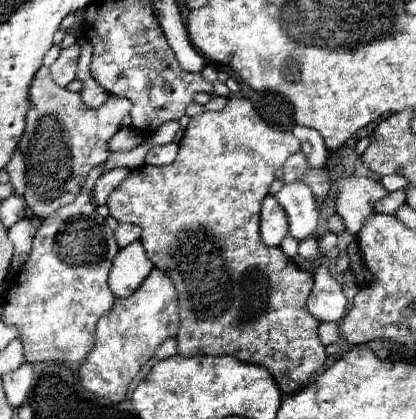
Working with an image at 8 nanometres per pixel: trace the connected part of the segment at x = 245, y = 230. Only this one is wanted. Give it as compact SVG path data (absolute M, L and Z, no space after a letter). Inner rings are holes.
M231 97L223 111L205 111L191 117L173 165L145 165L131 171L107 201L111 215L119 223L133 223L143 229L141 243L147 257L157 269L167 273L177 287L181 315L177 333L179 353L185 357L233 355L243 363L263 365L285 395L303 389L311 375L327 361L325 347L317 335L319 321L307 313L313 275L293 265L293 259L289 259L281 247L267 247L259 237L259 209L263 197L269 193L275 171L299 149L301 143L291 131L279 131L267 125L249 99Z

